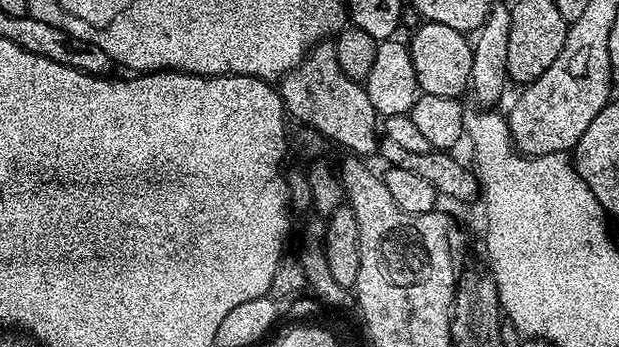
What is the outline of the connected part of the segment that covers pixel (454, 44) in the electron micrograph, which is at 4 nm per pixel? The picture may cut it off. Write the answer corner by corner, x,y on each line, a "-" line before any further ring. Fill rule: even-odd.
428,21
412,32
407,39
411,53
411,65
415,65
415,77
420,94
435,97
451,97
461,99
468,92
471,81
471,57
473,45
470,36
459,29
451,29
451,25
439,25

